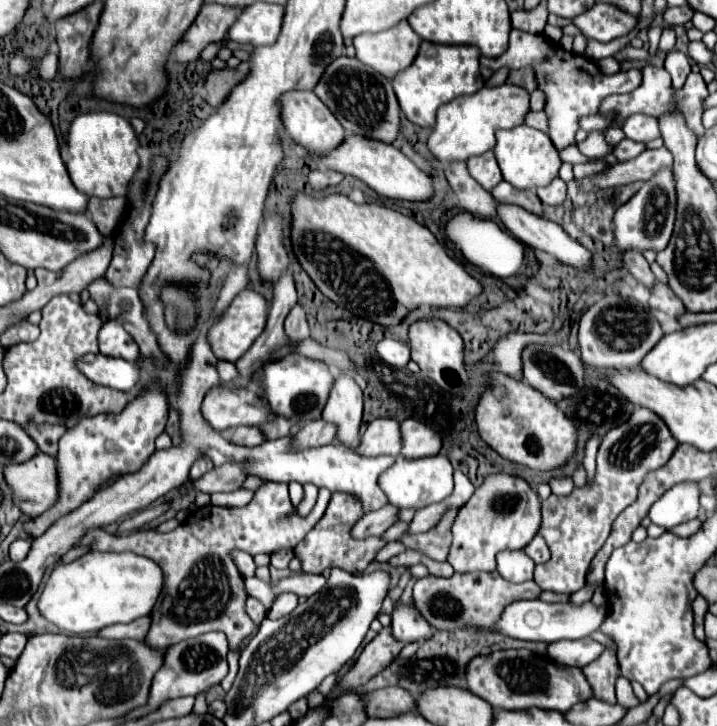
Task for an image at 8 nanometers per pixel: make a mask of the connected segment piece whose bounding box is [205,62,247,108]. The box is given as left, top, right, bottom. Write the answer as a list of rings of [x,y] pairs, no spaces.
[[[243,62],[237,68],[223,68],[223,70],[211,70],[205,78],[205,102],[213,108],[225,100],[225,96],[231,92],[233,84],[239,84],[243,76],[247,74],[247,62]]]

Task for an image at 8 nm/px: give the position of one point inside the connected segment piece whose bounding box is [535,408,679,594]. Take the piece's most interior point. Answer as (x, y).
(575, 527)

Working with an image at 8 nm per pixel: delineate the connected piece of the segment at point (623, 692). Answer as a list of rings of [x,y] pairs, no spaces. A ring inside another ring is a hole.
[[[621,676],[621,680],[617,680],[617,686],[615,688],[617,688],[617,700],[619,702],[641,702],[635,696],[635,692],[633,692],[633,688],[631,688],[631,684],[629,684],[627,678]]]

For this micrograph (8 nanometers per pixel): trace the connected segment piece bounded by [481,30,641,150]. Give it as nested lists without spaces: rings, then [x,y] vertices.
[[[511,30],[509,48],[497,58],[481,56],[481,66],[491,68],[493,72],[497,68],[533,68],[537,88],[545,94],[545,114],[549,118],[547,134],[557,150],[563,150],[577,142],[575,134],[579,130],[579,118],[599,114],[599,106],[607,96],[629,94],[641,84],[641,70],[637,68],[609,76],[603,74],[593,60],[563,50],[559,44],[549,42],[543,34],[529,34],[523,30]]]

